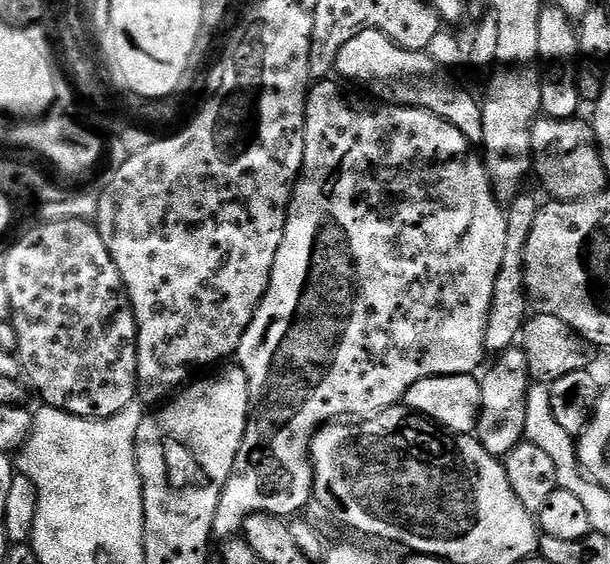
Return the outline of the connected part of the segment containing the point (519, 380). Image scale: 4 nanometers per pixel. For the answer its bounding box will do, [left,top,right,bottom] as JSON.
[474,345,530,457]

